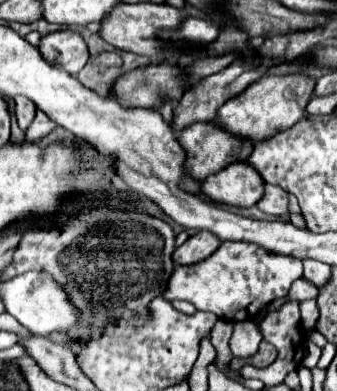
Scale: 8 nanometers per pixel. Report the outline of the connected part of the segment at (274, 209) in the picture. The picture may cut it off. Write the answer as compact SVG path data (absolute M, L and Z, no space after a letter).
M265 184L265 194L263 198L257 202L259 210L263 210L265 214L273 214L273 216L283 216L287 214L287 204L289 204L289 198L287 198L287 192L279 186L271 186L271 184Z

